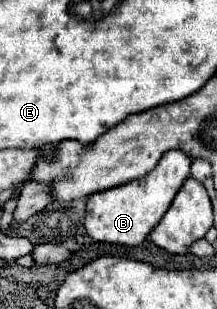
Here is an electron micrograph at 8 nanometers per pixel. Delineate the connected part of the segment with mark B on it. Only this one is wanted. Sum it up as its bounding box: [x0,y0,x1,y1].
[84,150,192,246]

